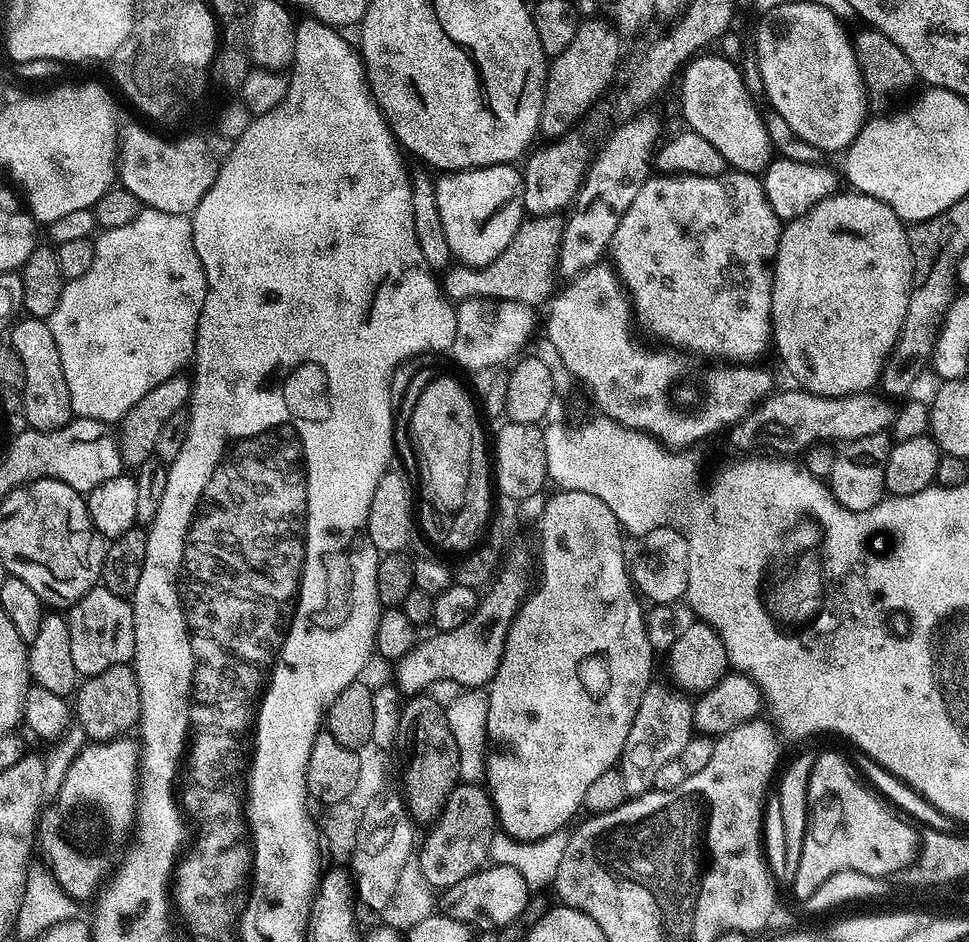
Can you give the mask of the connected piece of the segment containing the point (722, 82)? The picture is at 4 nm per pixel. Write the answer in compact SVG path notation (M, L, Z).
M719 54L708 55L693 56L684 65L682 75L678 80L680 108L684 111L685 122L688 123L685 125L691 131L702 134L702 138L706 138L706 142L710 142L710 146L714 146L714 150L718 150L718 154L722 154L725 165L731 166L738 172L763 173L764 169L772 163L774 153L772 153L772 140L768 137L768 128L760 118L759 110L756 109L759 108L757 101L753 100L752 95L746 90L739 67L733 61L727 60L726 57Z

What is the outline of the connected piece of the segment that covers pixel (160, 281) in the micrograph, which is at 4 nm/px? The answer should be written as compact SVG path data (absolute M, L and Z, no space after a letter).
M144 208L130 226L103 229L94 240L94 262L82 278L67 281L57 309L47 319L70 386L73 417L119 422L154 386L177 375L196 351L198 318L204 313L208 279L194 250L188 216Z

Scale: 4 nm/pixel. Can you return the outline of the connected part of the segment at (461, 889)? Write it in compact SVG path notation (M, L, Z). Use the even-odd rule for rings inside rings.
M489 863L480 868L470 878L462 878L462 882L454 882L454 886L443 889L439 893L439 911L445 916L456 918L458 922L475 926L479 920L489 920L495 926L503 926L514 922L518 914L522 914L530 895L526 878L514 870L512 866Z

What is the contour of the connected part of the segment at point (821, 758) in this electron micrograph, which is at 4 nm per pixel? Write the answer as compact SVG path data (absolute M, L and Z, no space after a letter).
M820 752L810 770L808 782L808 826L802 842L801 861L798 862L797 878L790 885L790 891L800 902L805 902L831 875L839 871L858 871L866 875L891 876L900 871L906 862L913 857L914 849L911 832L903 825L896 825L887 816L884 808L876 804L876 800L868 800L856 784L852 784L852 776L848 776L848 768L844 768L844 754L837 752Z

